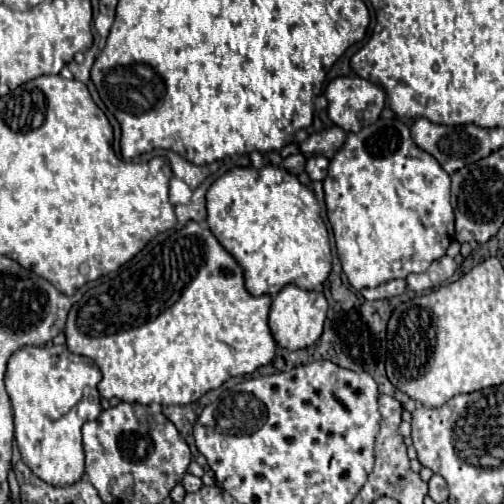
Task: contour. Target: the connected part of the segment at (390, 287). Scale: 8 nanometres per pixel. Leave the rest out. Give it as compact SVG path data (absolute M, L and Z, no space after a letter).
M393 279L393 281L387 281L387 283L381 283L377 287L367 287L361 291L361 295L365 299L389 299L389 297L395 297L395 295L401 295L405 291L405 281L403 279Z

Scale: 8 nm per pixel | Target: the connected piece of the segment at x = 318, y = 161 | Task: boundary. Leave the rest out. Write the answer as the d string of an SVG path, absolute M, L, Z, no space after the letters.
M309 157L305 171L313 181L321 181L327 175L327 167L329 167L329 159L327 157Z

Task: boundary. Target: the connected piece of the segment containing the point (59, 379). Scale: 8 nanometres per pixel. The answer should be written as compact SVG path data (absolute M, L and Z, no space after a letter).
M43 345L43 347L25 347L9 359L7 367L7 393L11 397L13 415L15 415L15 441L21 453L23 463L45 483L65 487L77 483L85 473L85 455L81 445L81 425L89 419L97 419L101 413L101 401L97 383L101 381L99 369L83 359L71 355L65 345Z

